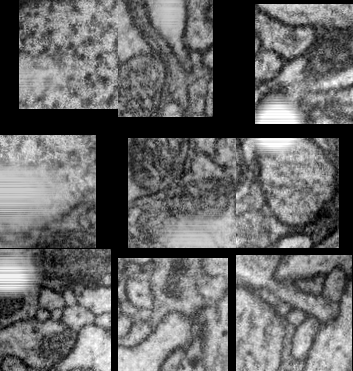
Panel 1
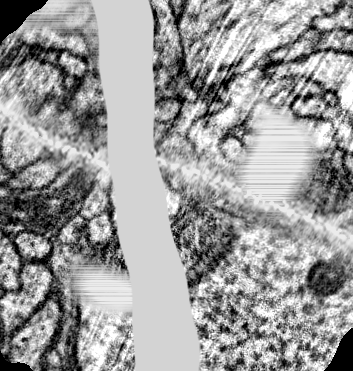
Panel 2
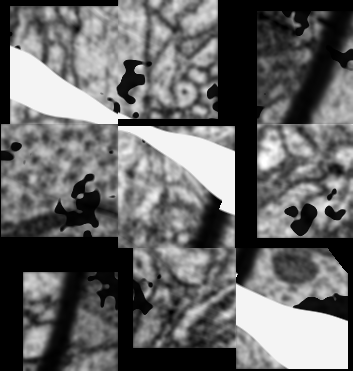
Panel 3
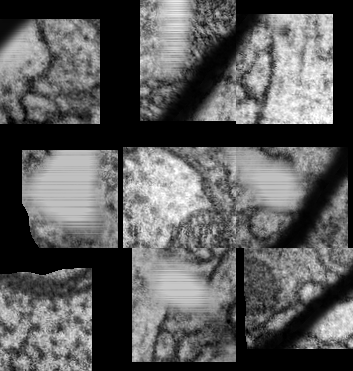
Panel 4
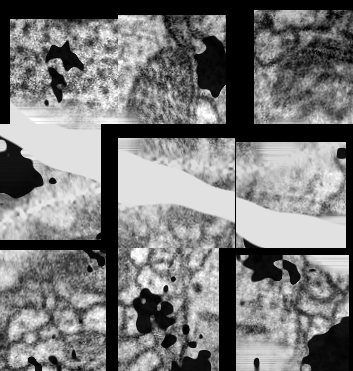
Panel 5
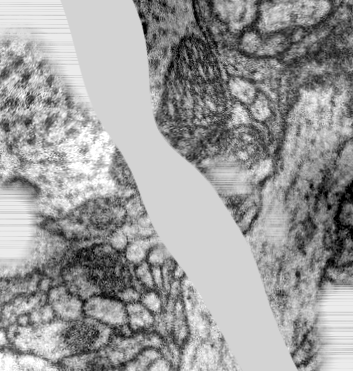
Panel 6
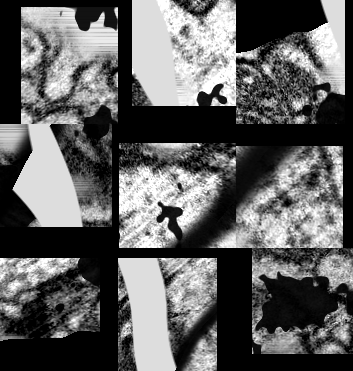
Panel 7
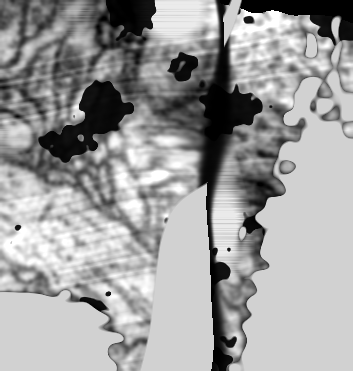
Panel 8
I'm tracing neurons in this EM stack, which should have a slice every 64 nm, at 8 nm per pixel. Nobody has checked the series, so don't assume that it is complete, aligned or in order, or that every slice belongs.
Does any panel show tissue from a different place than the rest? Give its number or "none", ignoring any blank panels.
7

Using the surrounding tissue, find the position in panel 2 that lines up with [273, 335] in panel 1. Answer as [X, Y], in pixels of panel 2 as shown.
[199, 5]

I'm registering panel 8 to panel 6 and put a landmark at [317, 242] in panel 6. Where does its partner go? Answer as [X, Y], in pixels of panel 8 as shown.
[69, 270]

